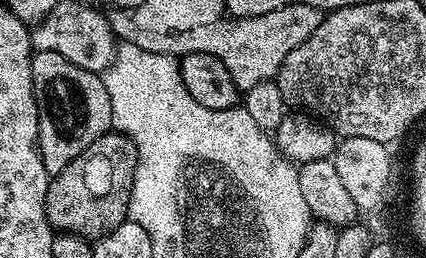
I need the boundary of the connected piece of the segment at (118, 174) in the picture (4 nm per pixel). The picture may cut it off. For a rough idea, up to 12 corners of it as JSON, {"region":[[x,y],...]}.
{"region":[[104,133],[50,178],[52,230],[121,227],[136,171],[126,133]]}

